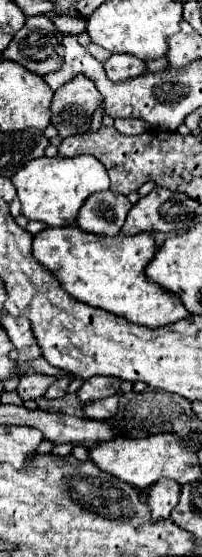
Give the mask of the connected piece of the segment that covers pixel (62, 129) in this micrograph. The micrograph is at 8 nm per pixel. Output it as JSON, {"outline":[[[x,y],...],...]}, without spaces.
{"outline":[[[76,75],[62,85],[52,97],[52,125],[62,139],[70,135],[82,135],[90,129],[92,113],[100,105],[102,95],[94,81],[86,75]]]}

